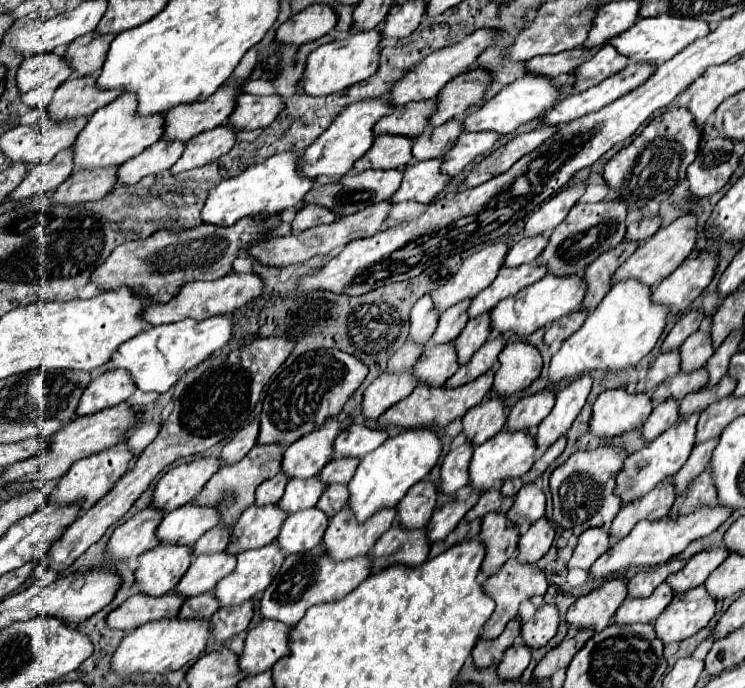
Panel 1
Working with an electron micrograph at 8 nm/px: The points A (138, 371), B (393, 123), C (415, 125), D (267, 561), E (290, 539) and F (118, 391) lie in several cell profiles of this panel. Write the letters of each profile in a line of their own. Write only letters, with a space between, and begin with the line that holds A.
A
B C
D
E
F

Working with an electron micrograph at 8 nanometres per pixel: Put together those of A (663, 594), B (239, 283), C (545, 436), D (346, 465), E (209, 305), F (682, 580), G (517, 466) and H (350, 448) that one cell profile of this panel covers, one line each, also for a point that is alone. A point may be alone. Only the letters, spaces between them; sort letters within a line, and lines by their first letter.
A
B E
C
D
F
G
H

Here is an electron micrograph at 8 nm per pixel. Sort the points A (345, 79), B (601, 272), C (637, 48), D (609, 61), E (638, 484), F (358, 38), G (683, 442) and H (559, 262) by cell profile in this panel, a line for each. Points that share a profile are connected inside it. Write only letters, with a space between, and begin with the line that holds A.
A F
B
C
D
E G
H

